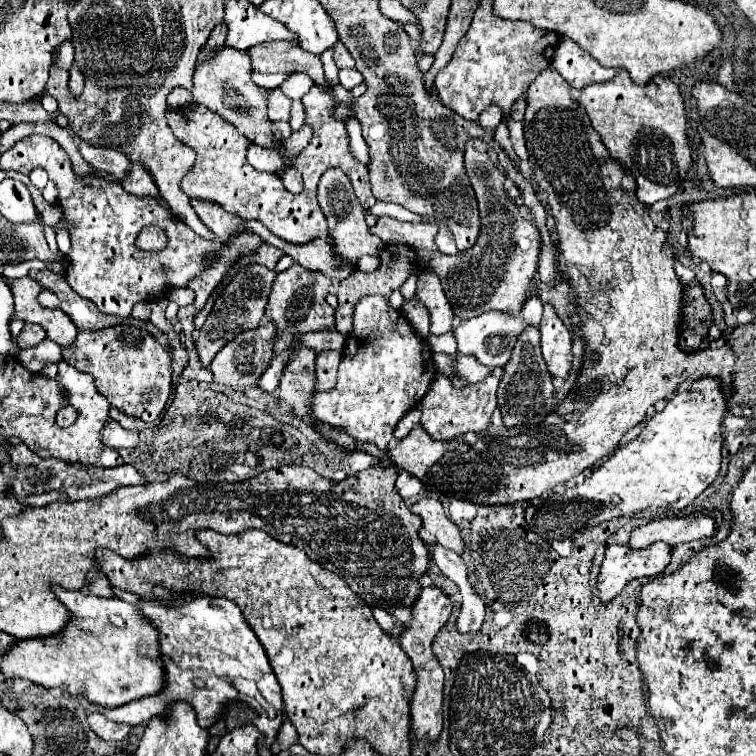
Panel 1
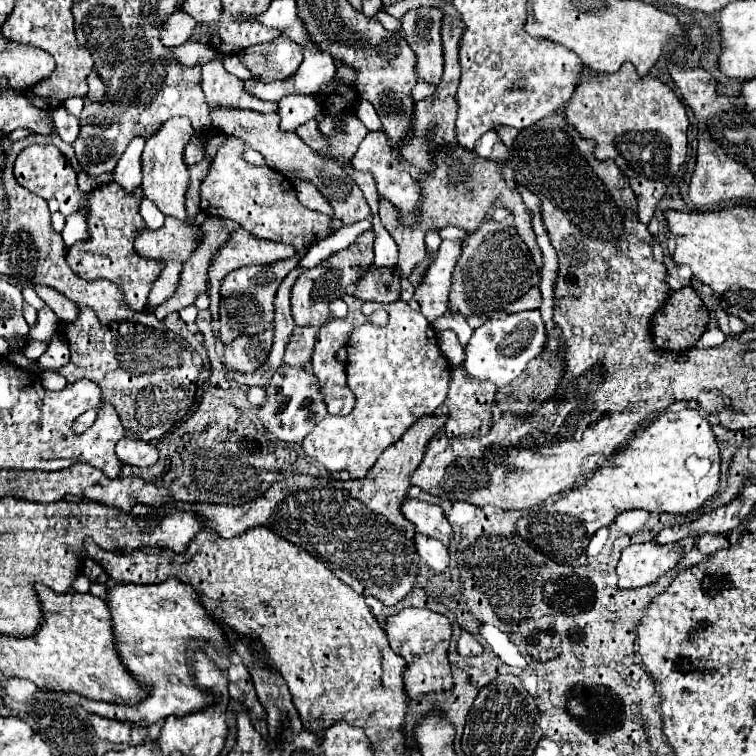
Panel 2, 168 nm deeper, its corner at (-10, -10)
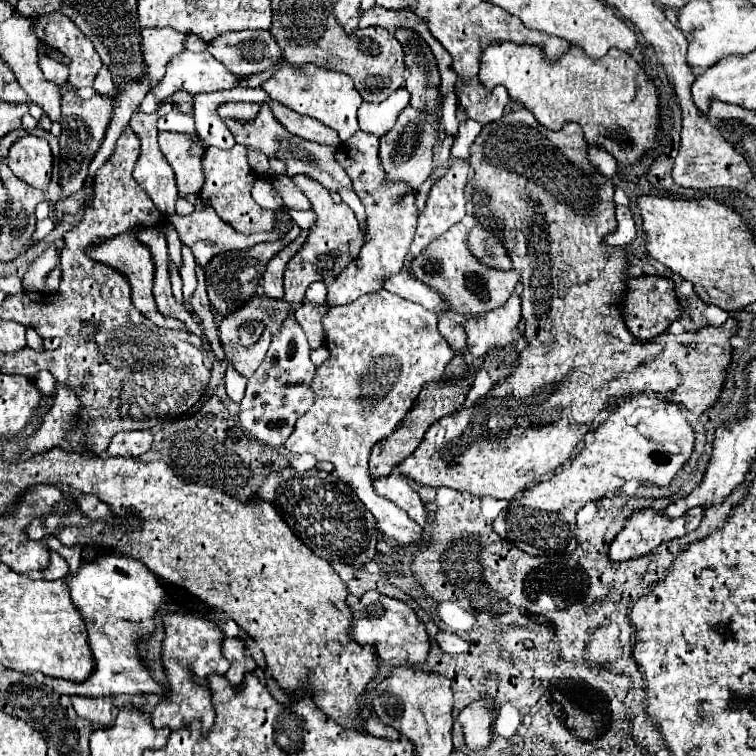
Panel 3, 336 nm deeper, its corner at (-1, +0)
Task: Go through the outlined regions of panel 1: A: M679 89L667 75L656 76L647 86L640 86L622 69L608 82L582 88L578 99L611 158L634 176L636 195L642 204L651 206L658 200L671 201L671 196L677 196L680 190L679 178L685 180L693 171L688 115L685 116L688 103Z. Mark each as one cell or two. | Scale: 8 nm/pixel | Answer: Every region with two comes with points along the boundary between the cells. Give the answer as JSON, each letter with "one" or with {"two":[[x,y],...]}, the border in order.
{"A":"one"}

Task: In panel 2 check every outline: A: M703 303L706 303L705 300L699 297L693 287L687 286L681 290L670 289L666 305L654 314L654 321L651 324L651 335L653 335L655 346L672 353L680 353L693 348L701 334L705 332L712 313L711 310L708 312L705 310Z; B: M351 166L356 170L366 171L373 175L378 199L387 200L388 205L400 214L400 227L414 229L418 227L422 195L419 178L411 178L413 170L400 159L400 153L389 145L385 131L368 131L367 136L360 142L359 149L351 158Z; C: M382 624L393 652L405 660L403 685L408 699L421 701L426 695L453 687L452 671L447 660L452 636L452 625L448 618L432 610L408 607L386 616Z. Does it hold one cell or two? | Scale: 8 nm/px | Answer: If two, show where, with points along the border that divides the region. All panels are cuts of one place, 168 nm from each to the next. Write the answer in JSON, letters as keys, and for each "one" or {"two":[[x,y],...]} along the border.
{"A":"one","B":"one","C":"one"}

